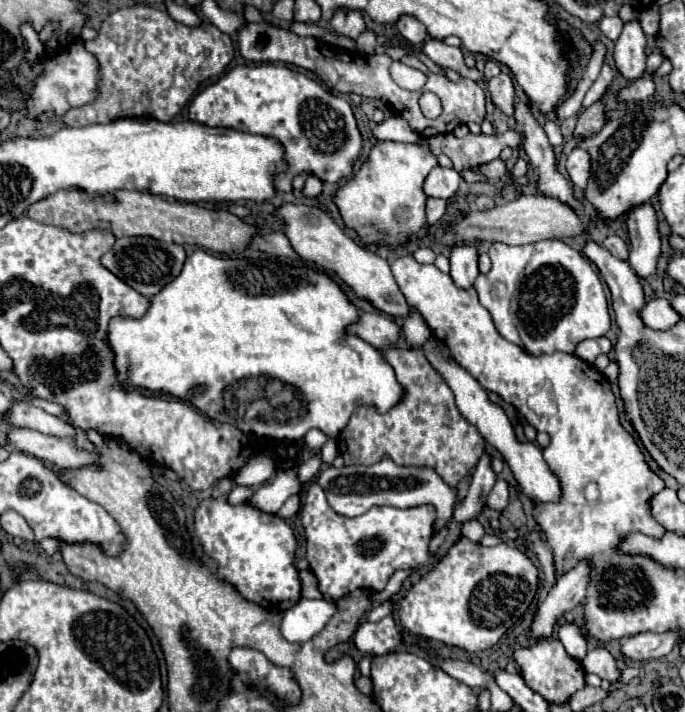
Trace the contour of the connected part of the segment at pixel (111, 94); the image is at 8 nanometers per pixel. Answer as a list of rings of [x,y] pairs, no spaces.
[[[137,3],[133,7],[123,7],[111,13],[101,29],[97,39],[85,41],[85,49],[91,51],[101,63],[101,83],[99,83],[99,97],[85,107],[71,109],[65,113],[63,121],[67,127],[87,127],[95,123],[109,123],[115,119],[125,117],[145,117],[157,121],[171,121],[193,97],[199,85],[211,77],[221,75],[233,59],[232,40],[229,35],[219,31],[215,25],[203,21],[197,27],[183,25],[173,21],[165,9],[151,7],[145,3]]]

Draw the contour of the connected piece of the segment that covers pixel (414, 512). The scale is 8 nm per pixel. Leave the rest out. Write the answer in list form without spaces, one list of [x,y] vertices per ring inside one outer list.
[[[313,483],[301,507],[301,527],[307,539],[307,561],[319,581],[321,595],[335,603],[359,587],[383,591],[393,571],[427,565],[431,559],[429,541],[433,535],[433,521],[433,505],[411,509],[371,507],[367,513],[349,519],[335,513],[329,507],[323,489]]]

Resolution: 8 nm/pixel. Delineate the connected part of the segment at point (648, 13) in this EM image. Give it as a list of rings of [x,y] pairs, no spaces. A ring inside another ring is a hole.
[[[657,5],[647,7],[647,9],[639,15],[639,19],[641,19],[643,31],[645,31],[647,35],[655,35],[657,29],[659,29],[659,7],[657,7]]]

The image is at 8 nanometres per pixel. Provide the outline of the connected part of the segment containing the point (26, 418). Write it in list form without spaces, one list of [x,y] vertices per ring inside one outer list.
[[[15,401],[5,421],[15,427],[27,427],[27,429],[37,429],[41,433],[55,435],[55,437],[75,439],[75,427],[69,421],[53,417],[45,413],[41,407],[29,405],[25,401]]]

